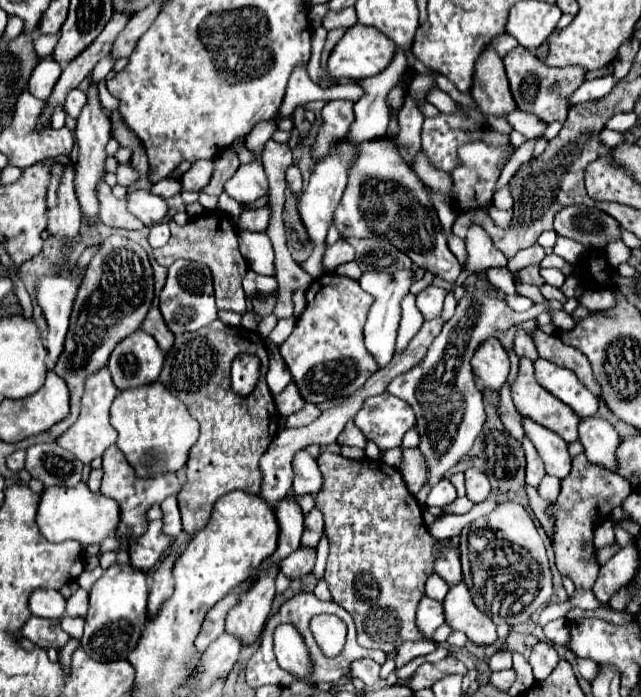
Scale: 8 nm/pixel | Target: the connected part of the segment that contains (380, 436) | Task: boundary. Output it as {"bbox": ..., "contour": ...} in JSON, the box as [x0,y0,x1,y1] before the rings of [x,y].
{"bbox":[355,393,415,451],"contour":[[[381,393],[365,401],[355,417],[355,425],[379,447],[379,451],[387,451],[401,445],[405,431],[415,427],[415,415],[405,401]]]}

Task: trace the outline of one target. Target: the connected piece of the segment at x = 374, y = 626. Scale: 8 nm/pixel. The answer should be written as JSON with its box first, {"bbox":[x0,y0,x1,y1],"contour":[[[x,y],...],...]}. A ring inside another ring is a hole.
{"bbox":[315,453,435,653],"contour":[[[337,453],[319,455],[319,471],[323,475],[321,493],[315,495],[315,507],[323,513],[325,535],[329,539],[329,559],[325,581],[333,601],[355,619],[357,641],[365,649],[381,649],[387,653],[391,639],[423,639],[415,623],[415,609],[425,595],[425,579],[433,573],[435,539],[423,525],[423,513],[417,499],[407,491],[401,473],[383,461],[345,459]]]}

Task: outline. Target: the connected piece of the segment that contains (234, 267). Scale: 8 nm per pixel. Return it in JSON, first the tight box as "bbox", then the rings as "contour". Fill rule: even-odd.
{"bbox":[153,211,249,313],"contour":[[[221,211],[205,213],[199,217],[189,219],[185,225],[177,225],[173,219],[171,225],[171,239],[167,245],[153,249],[153,257],[159,265],[169,267],[177,259],[189,259],[189,261],[203,261],[209,265],[213,273],[213,287],[215,287],[215,301],[219,309],[229,309],[235,313],[245,313],[245,292],[242,286],[243,275],[249,270],[247,261],[239,253],[237,243],[237,227],[231,221],[229,215]]]}

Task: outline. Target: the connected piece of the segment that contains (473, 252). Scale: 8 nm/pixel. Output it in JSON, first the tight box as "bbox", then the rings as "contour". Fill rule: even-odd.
{"bbox":[455,225,507,286],"contour":[[[473,225],[467,231],[465,245],[467,245],[468,264],[455,281],[456,286],[462,286],[467,280],[469,271],[479,271],[479,269],[489,269],[489,267],[505,267],[507,257],[495,249],[491,237],[487,231],[481,227]]]}

